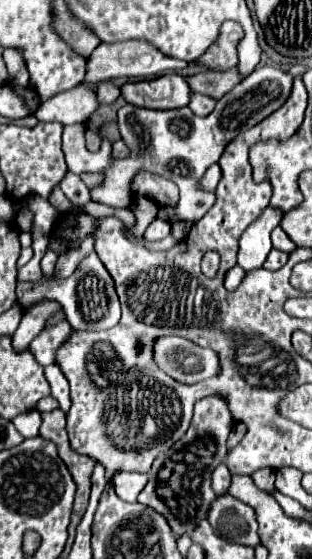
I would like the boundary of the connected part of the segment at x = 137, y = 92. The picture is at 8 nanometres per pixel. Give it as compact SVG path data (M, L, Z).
M169 73L151 81L127 83L121 87L121 95L127 99L127 103L137 107L177 109L189 103L191 89L185 77L177 73Z

